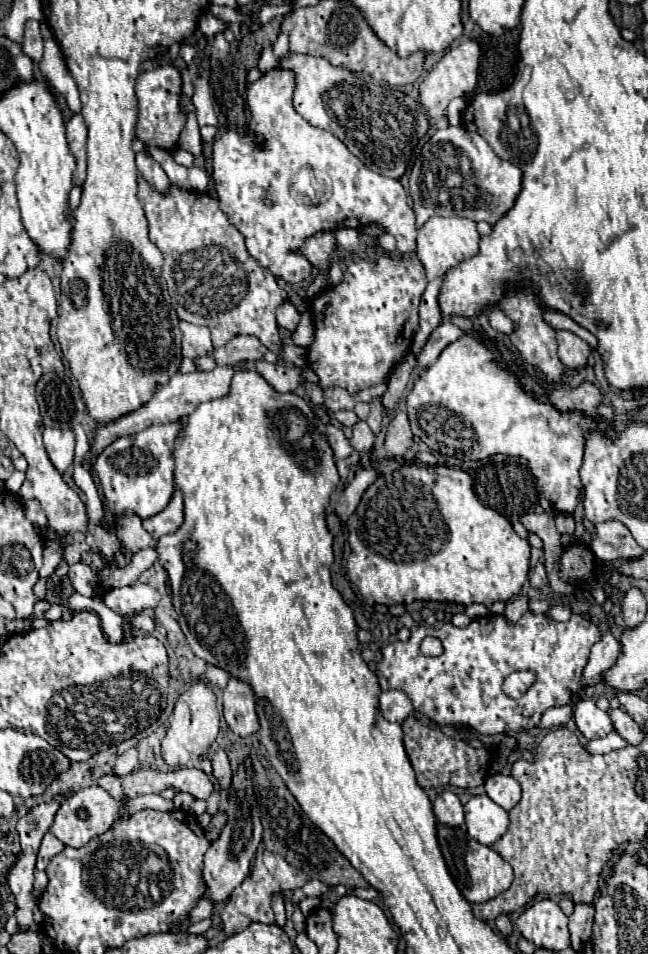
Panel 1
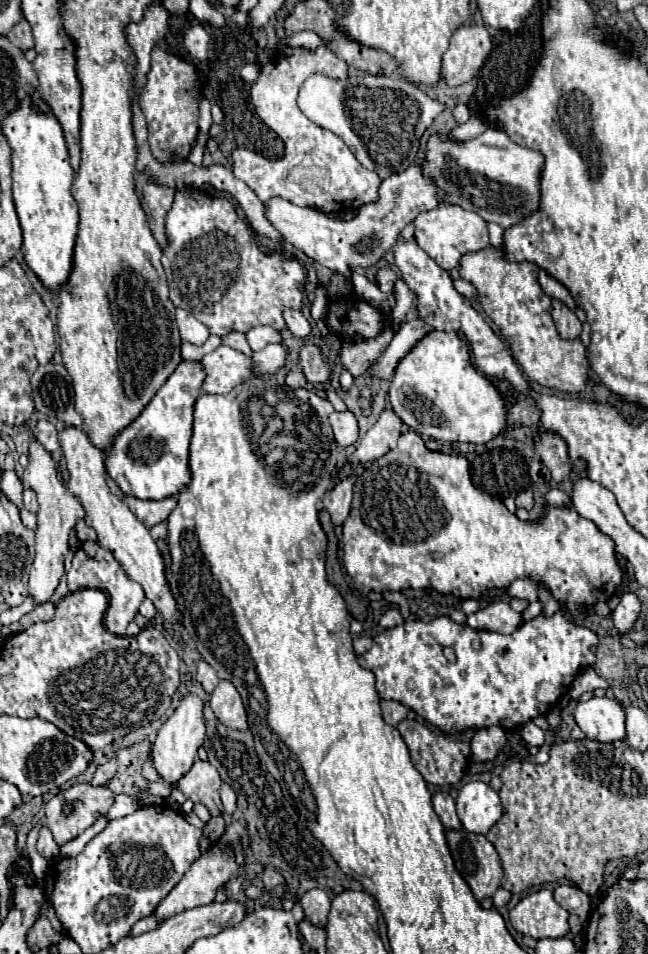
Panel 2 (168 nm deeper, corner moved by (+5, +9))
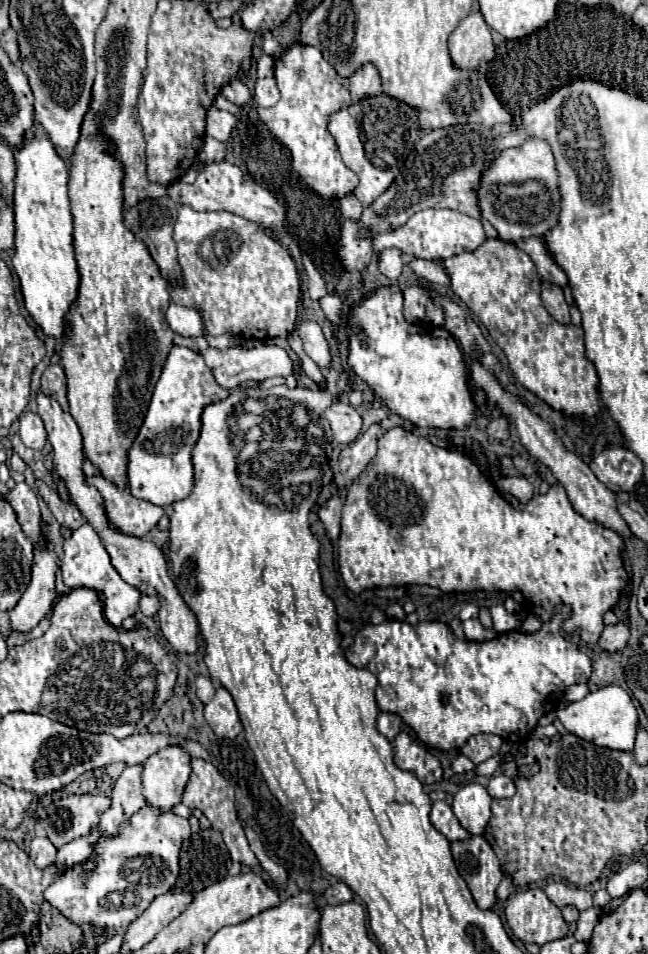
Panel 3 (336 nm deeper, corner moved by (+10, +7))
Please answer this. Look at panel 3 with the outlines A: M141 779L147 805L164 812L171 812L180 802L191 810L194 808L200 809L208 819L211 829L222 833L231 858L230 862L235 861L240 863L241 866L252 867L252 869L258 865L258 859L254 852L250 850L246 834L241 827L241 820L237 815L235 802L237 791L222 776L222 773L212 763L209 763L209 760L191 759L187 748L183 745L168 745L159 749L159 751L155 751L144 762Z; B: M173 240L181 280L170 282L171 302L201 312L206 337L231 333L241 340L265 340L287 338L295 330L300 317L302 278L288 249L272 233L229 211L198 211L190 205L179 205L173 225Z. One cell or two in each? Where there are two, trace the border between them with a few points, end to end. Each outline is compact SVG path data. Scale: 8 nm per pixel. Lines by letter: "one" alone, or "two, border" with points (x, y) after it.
A: two, border (191, 759), (190, 774), (185, 782), (181, 801)
B: one

